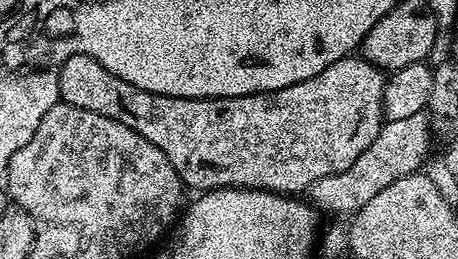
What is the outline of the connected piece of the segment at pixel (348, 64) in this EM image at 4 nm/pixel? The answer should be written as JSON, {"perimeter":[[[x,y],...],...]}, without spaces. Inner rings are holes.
{"perimeter":[[[88,55],[69,57],[65,62],[58,64],[57,74],[59,77],[59,97],[62,102],[73,105],[77,109],[89,109],[89,113],[101,113],[101,117],[109,117],[113,121],[125,125],[125,129],[133,129],[133,133],[145,137],[145,141],[149,141],[149,145],[157,145],[157,149],[161,149],[161,153],[165,153],[165,157],[169,157],[169,165],[173,165],[173,169],[179,175],[184,188],[191,190],[192,187],[195,193],[216,191],[222,187],[252,187],[255,191],[276,191],[279,195],[298,196],[312,188],[322,178],[340,174],[349,165],[353,165],[353,161],[360,157],[365,149],[369,148],[370,142],[377,137],[378,131],[381,130],[385,122],[383,113],[384,72],[373,64],[367,63],[361,57],[348,57],[337,61],[333,65],[329,65],[329,69],[321,69],[321,73],[317,73],[317,77],[297,81],[297,85],[289,85],[285,89],[262,91],[241,97],[225,97],[224,99],[186,99],[185,97],[169,97],[168,95],[149,93],[145,89],[137,89],[137,85],[129,85],[129,81],[121,81],[121,77],[109,73],[109,69],[105,69],[105,65],[101,65],[101,61],[93,61],[93,57]]]}

